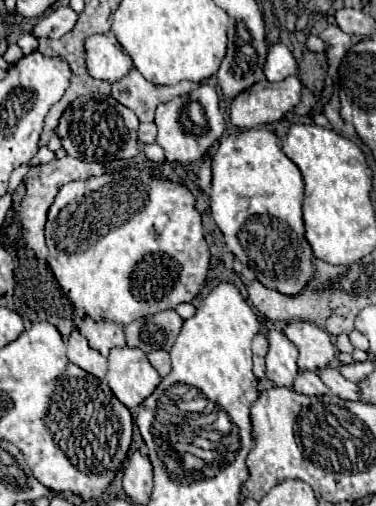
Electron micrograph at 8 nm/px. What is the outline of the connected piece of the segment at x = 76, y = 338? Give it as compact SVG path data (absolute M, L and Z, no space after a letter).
M76 328L72 330L72 334L70 334L66 346L68 346L68 360L70 360L72 364L76 364L76 366L80 366L82 370L94 374L96 378L104 378L104 374L106 374L106 370L108 370L108 360L106 360L100 352L92 350L92 348L88 346L86 338L84 338Z

